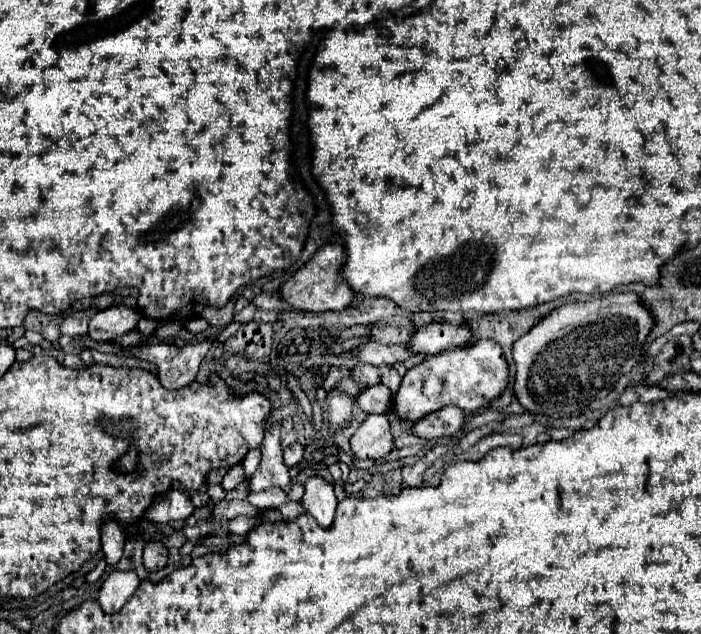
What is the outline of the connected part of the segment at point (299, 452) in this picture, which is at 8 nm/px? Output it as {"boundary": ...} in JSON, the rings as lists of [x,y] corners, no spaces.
{"boundary":[[[293,443],[293,445],[285,447],[285,453],[283,455],[285,455],[287,465],[293,467],[293,465],[297,465],[303,459],[303,453],[305,453],[305,447],[301,443]]]}

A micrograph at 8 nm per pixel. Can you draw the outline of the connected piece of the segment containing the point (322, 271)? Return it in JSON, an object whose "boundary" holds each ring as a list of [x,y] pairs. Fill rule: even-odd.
{"boundary":[[[325,245],[315,251],[311,261],[303,265],[289,281],[285,281],[279,289],[279,295],[285,303],[289,303],[293,309],[299,311],[313,311],[313,313],[323,313],[323,311],[341,311],[349,307],[353,301],[353,291],[349,285],[339,277],[339,267],[345,261],[343,247],[339,245]]]}

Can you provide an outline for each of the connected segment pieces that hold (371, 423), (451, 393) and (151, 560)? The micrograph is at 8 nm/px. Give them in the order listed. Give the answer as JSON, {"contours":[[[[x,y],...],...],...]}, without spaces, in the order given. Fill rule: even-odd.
{"contours":[[[[369,415],[365,423],[353,433],[349,439],[351,451],[357,459],[381,459],[385,457],[395,445],[389,433],[389,419],[387,415]]],[[[479,339],[473,343],[473,347],[451,349],[447,353],[431,355],[425,357],[423,363],[411,367],[395,393],[395,401],[391,401],[391,405],[395,405],[391,413],[397,421],[409,427],[445,405],[457,405],[463,411],[473,413],[499,397],[507,383],[509,369],[501,347],[491,339]]],[[[149,539],[145,543],[145,553],[143,553],[143,565],[147,571],[157,571],[167,565],[167,555],[169,549],[163,545],[161,539]]]]}

